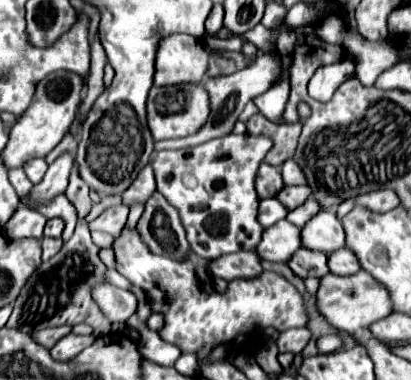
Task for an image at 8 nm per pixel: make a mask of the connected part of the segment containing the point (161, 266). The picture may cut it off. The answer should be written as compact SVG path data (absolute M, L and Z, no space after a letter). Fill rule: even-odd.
M124 229L114 241L114 253L118 263L116 269L132 285L146 291L152 311L164 313L160 337L178 345L182 353L196 351L198 359L202 359L212 347L232 343L240 331L246 331L250 343L254 343L256 337L252 331L258 331L258 327L278 327L278 331L286 331L290 327L306 325L302 295L276 273L264 271L256 279L234 279L228 283L224 293L218 293L212 289L212 277L206 271L206 261L194 253L190 253L184 263L154 255L140 241L140 235L130 229Z

